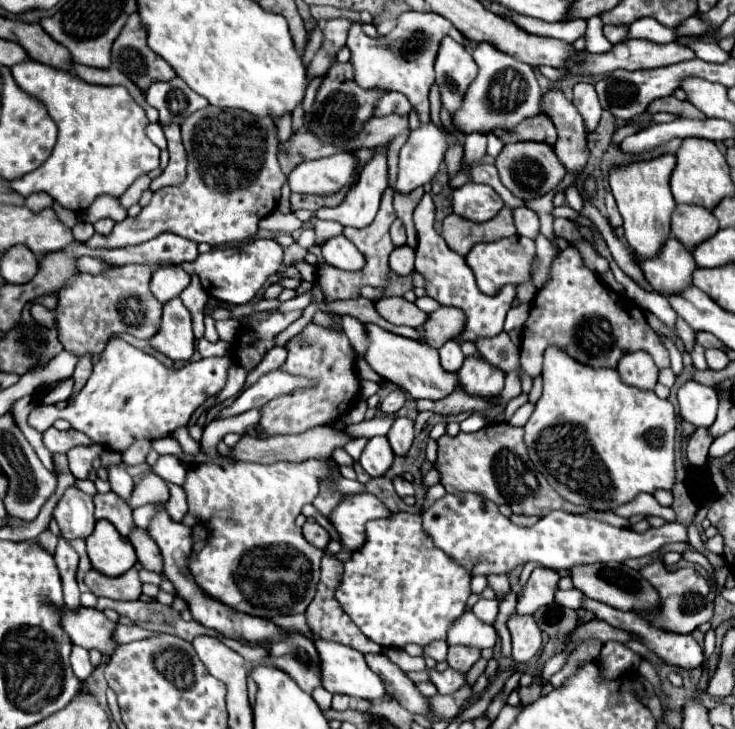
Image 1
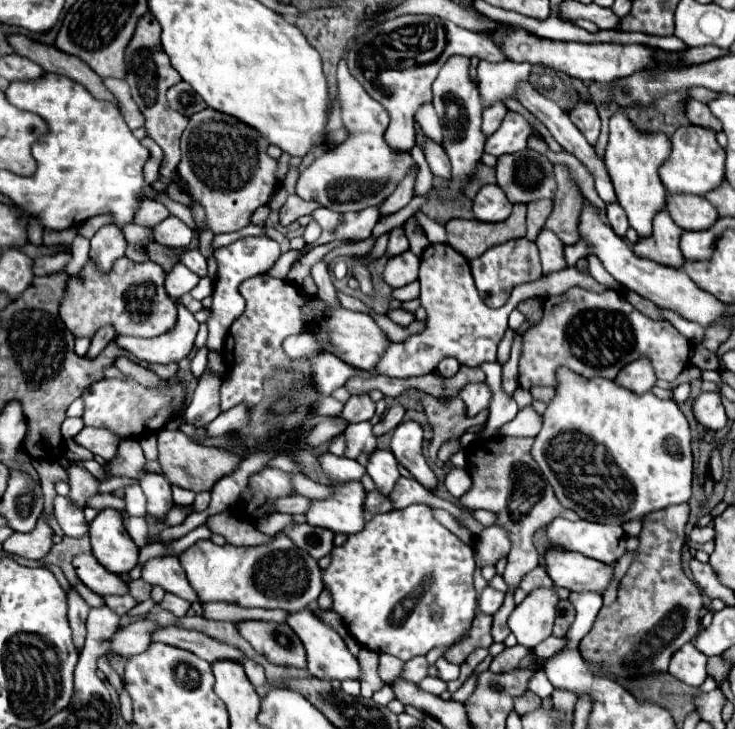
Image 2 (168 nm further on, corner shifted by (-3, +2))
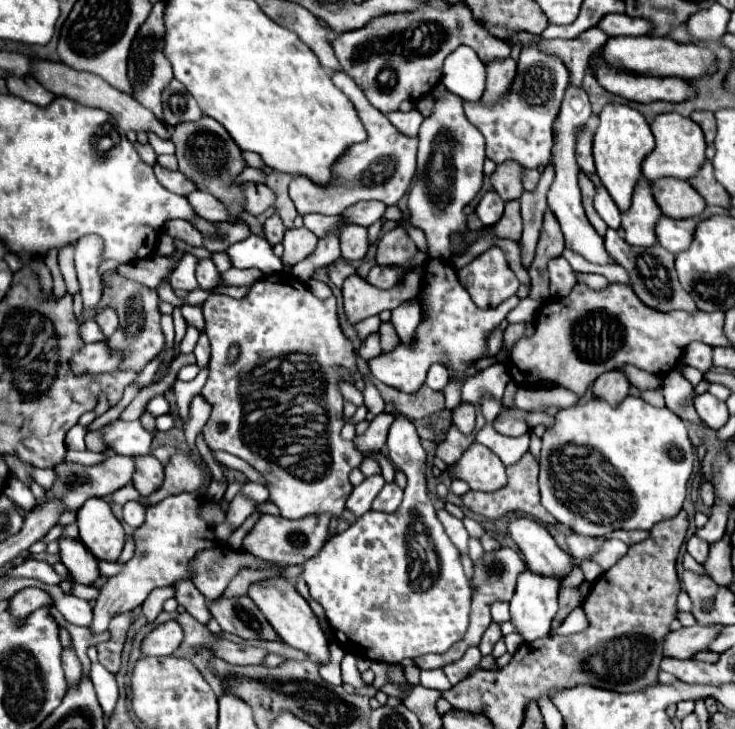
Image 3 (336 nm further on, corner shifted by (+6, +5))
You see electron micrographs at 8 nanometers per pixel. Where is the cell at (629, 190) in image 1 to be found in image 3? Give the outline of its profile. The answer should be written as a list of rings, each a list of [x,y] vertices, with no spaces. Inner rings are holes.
[[[606,104],[598,118],[600,124],[596,128],[594,148],[592,148],[596,174],[600,182],[606,186],[606,190],[610,192],[620,212],[626,212],[632,204],[634,188],[642,178],[642,160],[654,150],[654,136],[646,118],[638,110],[626,104]]]

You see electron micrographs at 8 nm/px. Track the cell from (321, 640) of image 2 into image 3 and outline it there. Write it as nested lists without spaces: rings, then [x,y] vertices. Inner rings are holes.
[[[272,578],[262,586],[252,584],[250,590],[248,590],[248,596],[256,602],[256,606],[262,610],[262,614],[268,618],[272,628],[278,632],[278,636],[286,644],[290,644],[292,648],[304,652],[306,656],[310,656],[318,664],[328,664],[330,662],[330,642],[328,642],[316,614],[312,612],[308,602],[296,592],[292,582],[288,582],[284,578],[280,578],[280,580]]]

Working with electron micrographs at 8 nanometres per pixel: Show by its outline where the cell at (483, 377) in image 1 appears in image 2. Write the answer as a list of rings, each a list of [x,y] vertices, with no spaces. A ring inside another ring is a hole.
[[[477,383],[477,385],[465,385],[465,389],[461,389],[459,397],[463,399],[465,403],[465,409],[467,409],[467,415],[469,417],[475,417],[479,411],[487,409],[489,407],[489,401],[491,401],[491,391],[485,383]]]

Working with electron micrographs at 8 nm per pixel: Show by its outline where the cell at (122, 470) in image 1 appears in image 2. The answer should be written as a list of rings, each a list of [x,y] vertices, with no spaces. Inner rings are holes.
[[[129,485],[125,491],[125,503],[127,503],[127,513],[133,517],[143,517],[147,515],[147,503],[145,503],[145,495],[141,491],[141,487]]]

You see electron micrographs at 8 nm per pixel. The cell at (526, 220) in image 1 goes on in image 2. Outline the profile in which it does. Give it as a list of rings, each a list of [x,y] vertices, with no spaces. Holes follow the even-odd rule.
[[[541,231],[537,237],[537,247],[541,253],[541,265],[543,265],[543,273],[551,273],[551,271],[563,271],[567,267],[565,263],[565,255],[563,255],[563,243],[557,239],[557,235],[551,235],[551,231]]]

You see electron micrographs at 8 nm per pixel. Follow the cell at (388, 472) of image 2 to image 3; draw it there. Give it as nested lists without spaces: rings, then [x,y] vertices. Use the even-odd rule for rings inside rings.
[[[376,474],[376,476],[370,476],[366,478],[360,486],[356,486],[346,502],[346,508],[352,510],[356,516],[362,516],[364,512],[370,510],[370,504],[372,500],[376,498],[376,494],[380,492],[380,488],[386,484],[384,476],[382,474]]]

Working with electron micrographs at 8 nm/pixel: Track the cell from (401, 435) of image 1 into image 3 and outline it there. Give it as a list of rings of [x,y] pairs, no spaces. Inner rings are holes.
[[[396,416],[388,432],[386,446],[392,464],[408,476],[404,502],[390,514],[368,510],[348,530],[330,536],[322,550],[304,564],[302,578],[310,588],[310,596],[322,604],[330,628],[344,650],[360,658],[396,664],[404,658],[416,658],[428,652],[446,652],[454,642],[458,642],[468,628],[472,588],[464,576],[458,548],[450,542],[428,498],[426,452],[414,424],[404,416]]]

